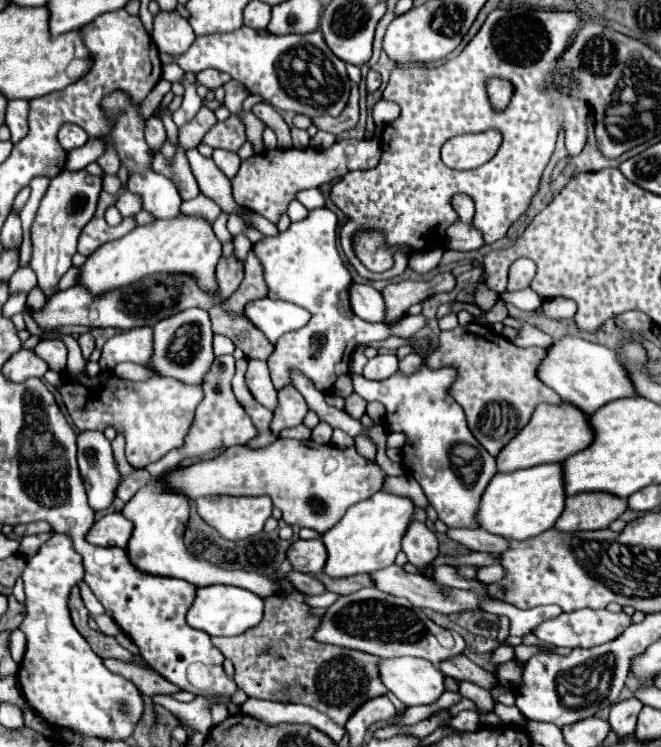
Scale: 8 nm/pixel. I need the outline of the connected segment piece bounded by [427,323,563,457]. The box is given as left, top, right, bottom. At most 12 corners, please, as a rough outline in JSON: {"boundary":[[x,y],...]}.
{"boundary":[[479,323],[443,331],[427,357],[457,369],[449,393],[493,457],[537,405],[547,349]]}

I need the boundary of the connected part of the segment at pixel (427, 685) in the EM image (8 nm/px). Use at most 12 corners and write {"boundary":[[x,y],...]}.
{"boundary":[[383,659],[387,689],[407,707],[435,703],[445,675],[427,659]]}

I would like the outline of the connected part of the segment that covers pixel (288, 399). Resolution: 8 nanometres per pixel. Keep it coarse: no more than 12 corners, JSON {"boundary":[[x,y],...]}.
{"boundary":[[293,385],[277,391],[271,431],[301,425],[307,409]]}

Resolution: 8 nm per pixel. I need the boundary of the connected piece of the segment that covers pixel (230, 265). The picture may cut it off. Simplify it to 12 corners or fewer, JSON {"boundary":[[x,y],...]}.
{"boundary":[[233,259],[219,261],[219,287],[223,297],[239,287],[243,265]]}

